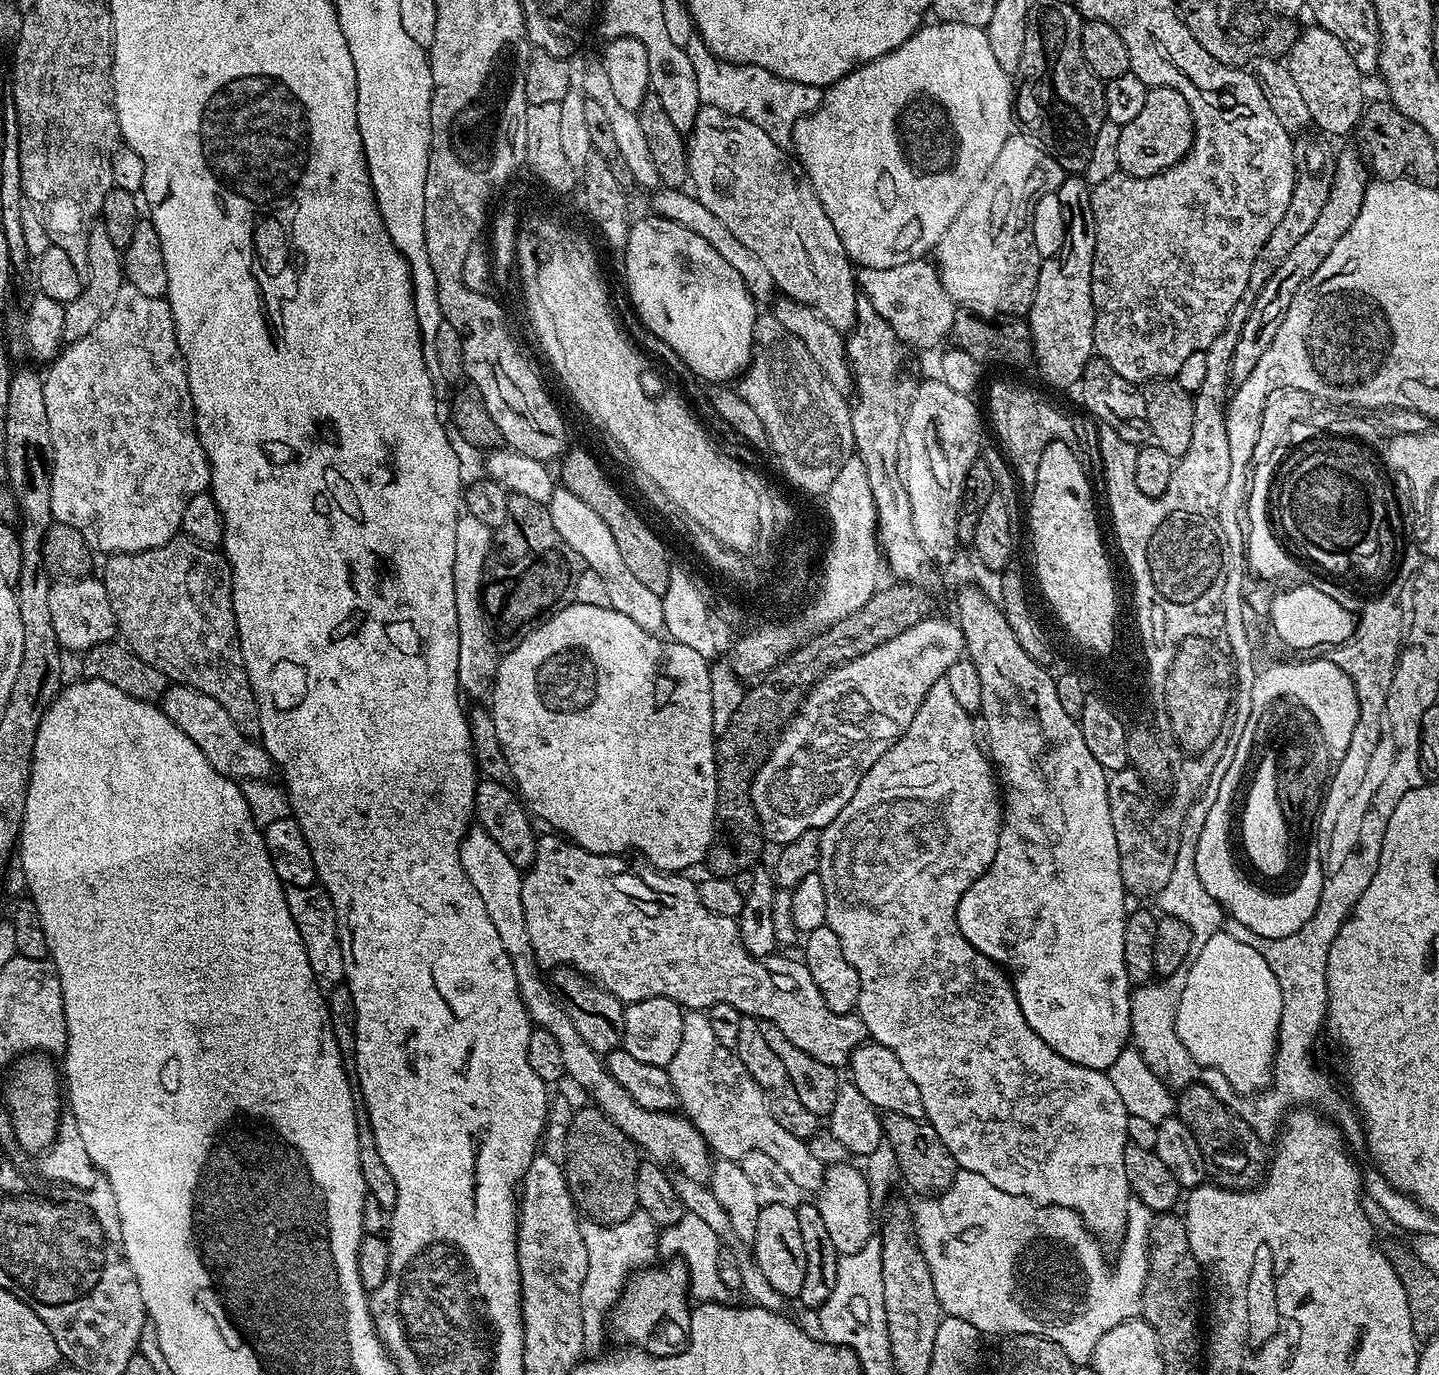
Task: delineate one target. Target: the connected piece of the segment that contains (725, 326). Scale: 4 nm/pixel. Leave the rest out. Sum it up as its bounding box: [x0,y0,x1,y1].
[622,214,758,386]

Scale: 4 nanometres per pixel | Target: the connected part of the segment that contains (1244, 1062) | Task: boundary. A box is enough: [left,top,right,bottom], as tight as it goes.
[1175,936,1280,1094]

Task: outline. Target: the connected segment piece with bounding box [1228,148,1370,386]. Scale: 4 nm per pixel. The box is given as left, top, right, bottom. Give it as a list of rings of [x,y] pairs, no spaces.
[[[1348,148],[1344,153],[1336,156],[1334,166],[1334,182],[1330,194],[1326,197],[1326,202],[1322,205],[1322,210],[1318,213],[1318,222],[1310,226],[1310,230],[1303,238],[1298,238],[1298,243],[1291,248],[1290,254],[1282,258],[1282,262],[1266,278],[1262,290],[1258,290],[1252,297],[1252,305],[1248,312],[1243,313],[1244,321],[1238,334],[1238,342],[1234,345],[1234,352],[1230,358],[1230,370],[1228,371],[1228,383],[1238,386],[1250,378],[1254,366],[1258,366],[1258,358],[1270,350],[1270,342],[1274,342],[1274,334],[1278,334],[1280,320],[1290,310],[1290,302],[1294,302],[1294,294],[1304,283],[1326,262],[1330,250],[1334,250],[1334,245],[1338,243],[1338,238],[1354,226],[1354,218],[1358,218],[1358,210],[1362,208],[1364,195],[1370,183],[1370,168],[1365,157],[1358,154],[1352,148]]]

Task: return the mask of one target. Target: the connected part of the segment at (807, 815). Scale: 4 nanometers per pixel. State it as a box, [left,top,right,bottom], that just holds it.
[752,614,965,846]

